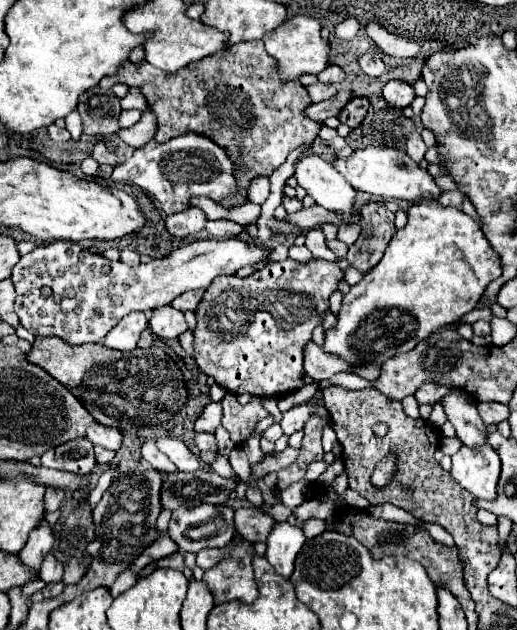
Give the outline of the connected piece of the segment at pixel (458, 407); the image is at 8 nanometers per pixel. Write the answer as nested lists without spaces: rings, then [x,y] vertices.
[[[454,390],[446,400],[442,400],[444,410],[452,426],[456,428],[456,436],[468,448],[480,448],[488,442],[486,424],[476,412],[474,398],[464,390]]]

